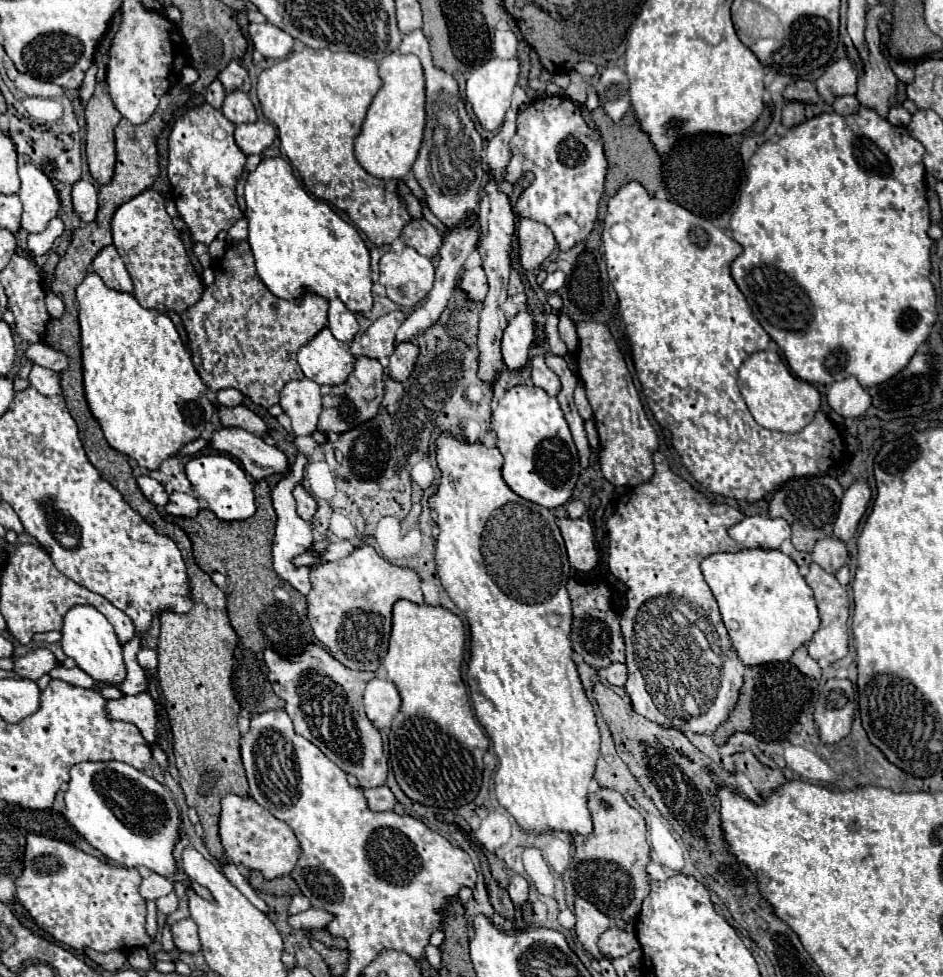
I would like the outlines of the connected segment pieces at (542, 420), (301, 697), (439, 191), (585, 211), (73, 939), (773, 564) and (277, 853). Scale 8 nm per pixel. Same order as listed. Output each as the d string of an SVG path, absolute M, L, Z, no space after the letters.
M528 384L510 388L492 410L492 430L504 456L502 478L518 496L548 510L570 500L580 476L580 464L564 412L554 396Z
M306 644L300 654L280 656L276 650L264 650L264 662L270 670L268 680L274 692L286 702L286 714L292 718L294 730L318 746L344 772L358 778L360 788L378 788L386 782L388 758L384 754L382 736L366 718L362 692L376 678L376 672L350 670L332 658L322 646Z
M422 30L406 34L400 44L400 52L418 56L426 78L426 128L422 148L412 168L414 178L424 190L424 202L450 230L458 228L460 224L474 226L478 216L478 194L484 186L482 136L466 112L456 78L432 64L428 40L424 38Z
M566 96L536 100L518 114L518 130L510 140L510 154L504 180L518 180L526 172L536 176L516 202L518 214L544 222L554 232L560 252L568 252L586 240L598 216L608 162L598 130L584 122L580 108Z
M28 834L24 868L16 878L16 898L36 926L58 944L80 954L84 954L84 948L96 952L128 950L152 944L144 930L146 900L138 892L140 882L136 868L108 866L66 842Z
M758 546L758 548L744 548L738 552L712 554L702 562L702 574L718 602L734 650L746 666L788 660L792 652L804 646L806 642L810 642L814 632L820 628L820 618L812 590L806 584L806 580L800 576L796 562L790 556L786 556L782 550L770 550Z
M226 794L222 798L220 812L220 842L224 846L224 854L236 866L244 866L248 870L258 870L266 880L286 876L292 872L298 860L298 840L288 824L276 820L266 808L258 806L252 796Z

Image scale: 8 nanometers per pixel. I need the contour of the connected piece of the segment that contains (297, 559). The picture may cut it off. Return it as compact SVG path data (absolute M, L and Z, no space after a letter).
M318 538L318 540L312 544L310 550L306 550L306 552L294 556L294 560L292 560L294 568L300 568L300 566L310 566L310 568L314 568L314 566L324 564L324 562L326 562L326 560L324 560L324 554L326 554L326 548L328 548L328 546L330 546L330 540Z

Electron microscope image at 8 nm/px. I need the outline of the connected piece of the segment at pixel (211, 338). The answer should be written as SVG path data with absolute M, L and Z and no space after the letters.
M248 242L228 246L214 266L214 276L214 284L182 314L196 370L212 392L236 388L254 404L270 408L278 404L286 382L304 378L296 354L326 326L328 300L316 294L296 300L276 298L256 274Z

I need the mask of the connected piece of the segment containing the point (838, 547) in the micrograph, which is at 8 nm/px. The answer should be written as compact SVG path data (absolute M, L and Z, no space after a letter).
M822 538L812 550L812 560L828 574L836 574L848 562L848 550L836 538Z

